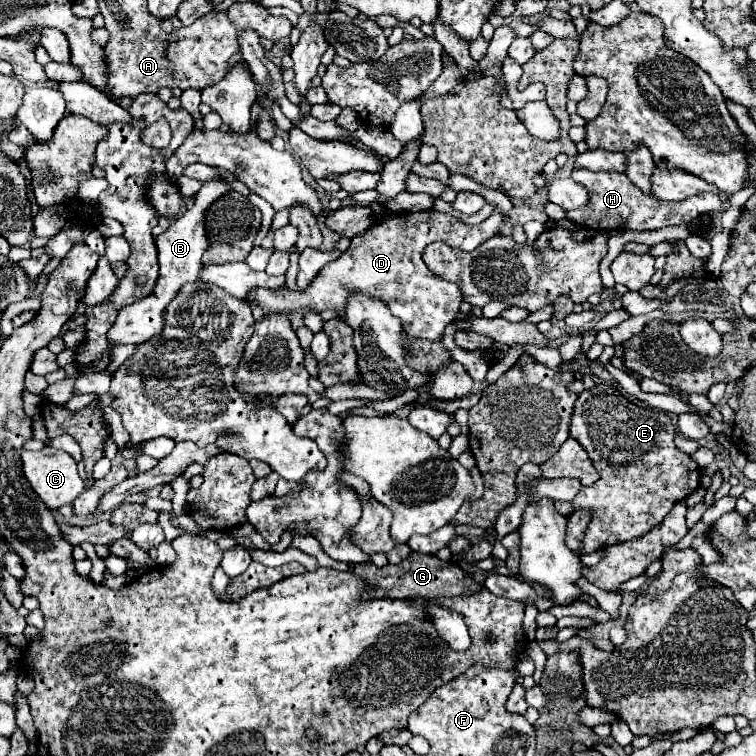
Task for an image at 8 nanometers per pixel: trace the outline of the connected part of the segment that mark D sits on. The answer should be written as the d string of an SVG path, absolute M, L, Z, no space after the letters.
M435 209L389 215L379 219L363 235L355 237L351 241L351 247L339 259L331 261L305 291L257 289L251 293L251 305L261 305L265 313L289 313L305 307L319 313L331 309L337 311L339 317L343 317L347 297L353 291L361 291L369 297L381 297L383 301L387 301L391 313L401 319L403 329L411 337L439 341L445 327L459 313L463 295L455 283L443 281L427 269L427 265L421 259L425 247L433 241L443 241L455 249L473 251L489 237L495 237L503 225L505 221L499 213L493 213L487 221L479 225L465 225L455 217L439 213Z

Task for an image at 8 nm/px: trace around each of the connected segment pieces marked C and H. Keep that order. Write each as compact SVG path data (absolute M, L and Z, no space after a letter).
M45 447L41 451L23 451L21 455L23 459L23 473L29 481L29 485L33 487L33 491L37 493L37 497L49 507L49 509L59 509L61 505L73 503L75 497L79 493L83 493L85 483L77 473L77 461L61 451L61 449L53 449L53 447Z
M573 169L571 179L583 185L589 193L589 207L565 211L565 219L575 223L577 227L583 229L631 229L631 231L653 231L653 229L663 229L667 225L681 225L681 223L691 223L699 215L707 211L719 211L721 201L717 195L695 195L685 201L659 201L651 195L645 195L639 187L635 187L627 175L619 173L593 173L585 169Z

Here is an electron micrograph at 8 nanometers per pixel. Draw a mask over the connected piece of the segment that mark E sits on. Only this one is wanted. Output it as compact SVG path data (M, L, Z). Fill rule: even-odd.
M607 381L577 397L571 437L581 443L601 475L597 483L583 487L571 501L575 509L593 509L593 521L583 541L585 549L579 555L643 537L667 517L677 501L699 487L699 467L675 447L675 427L669 415L637 407Z

